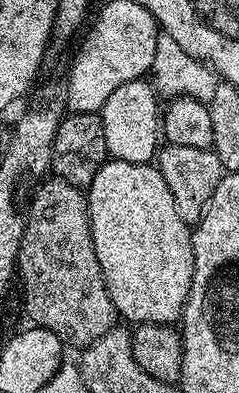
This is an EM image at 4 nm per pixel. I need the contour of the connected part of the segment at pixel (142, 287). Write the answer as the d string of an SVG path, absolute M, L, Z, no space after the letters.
M117 160L103 162L100 172L96 172L88 187L88 201L96 258L100 260L108 296L112 296L119 319L130 324L155 322L168 326L177 323L192 288L192 226L183 220L180 212L176 212L176 200L172 200L172 192L168 192L168 184L164 184L164 176L158 171L157 165Z

